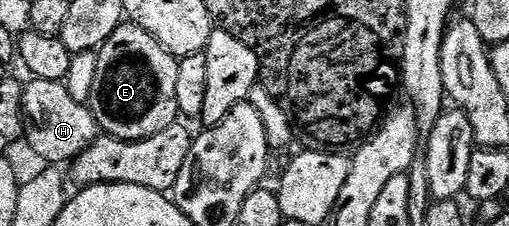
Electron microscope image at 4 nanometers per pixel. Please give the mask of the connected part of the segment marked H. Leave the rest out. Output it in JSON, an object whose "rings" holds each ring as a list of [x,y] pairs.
{"rings":[[[32,79],[24,85],[24,124],[26,145],[33,149],[44,163],[71,163],[90,143],[101,136],[96,117],[87,104],[70,95],[64,81]]]}

